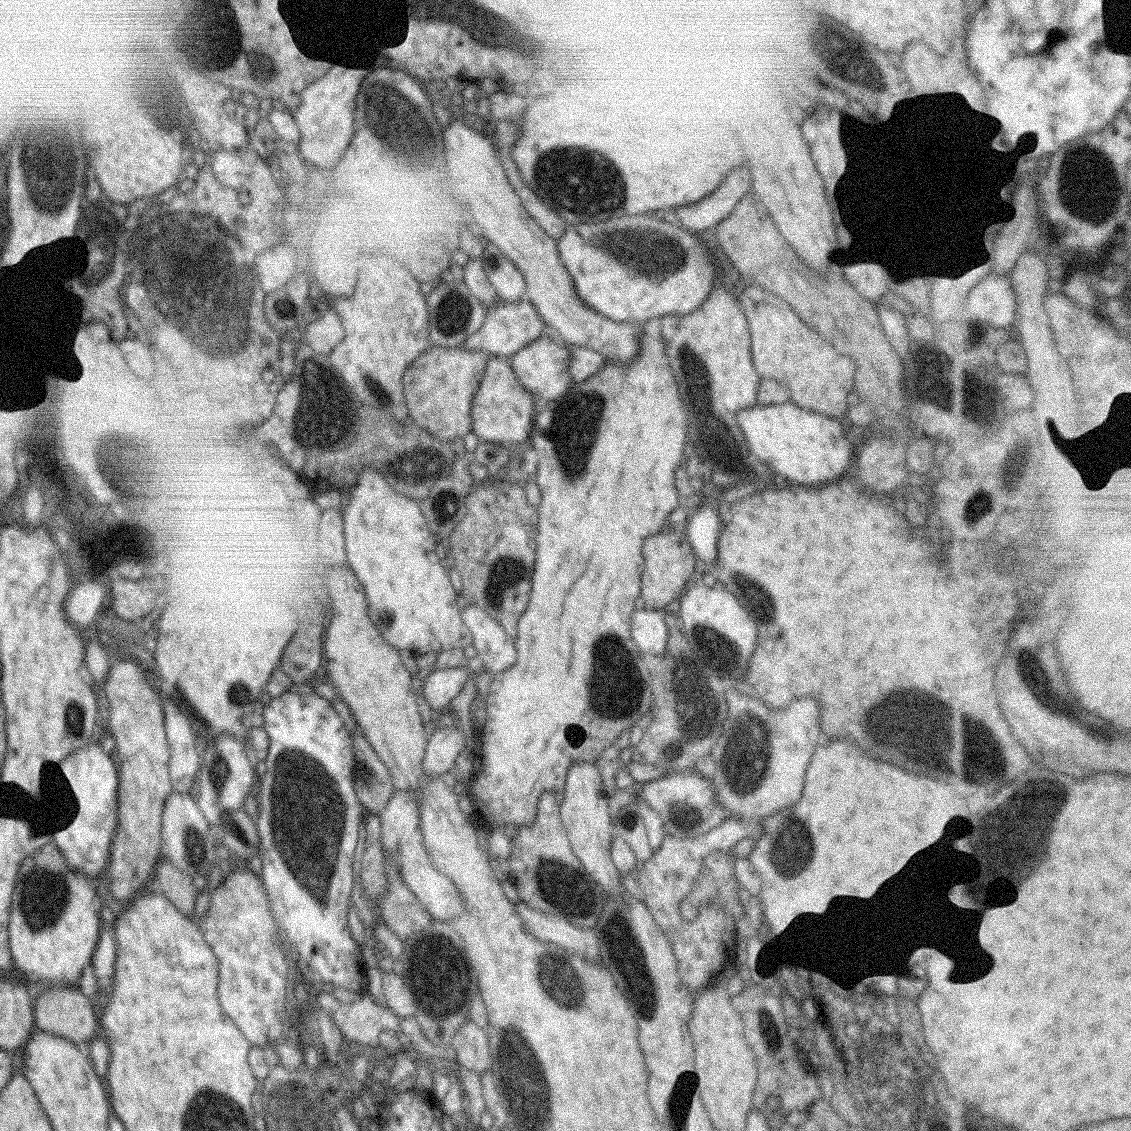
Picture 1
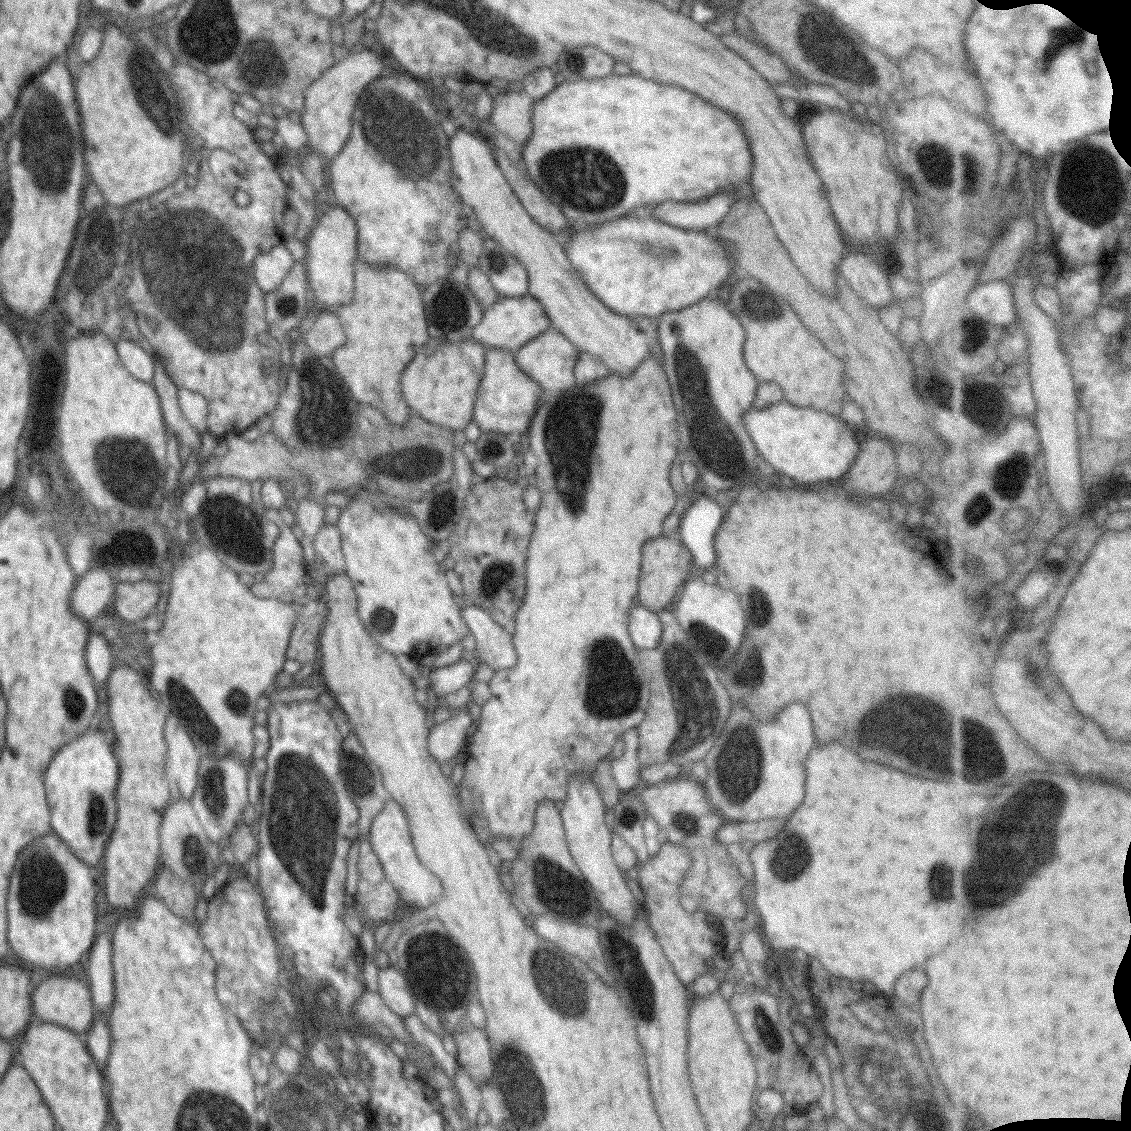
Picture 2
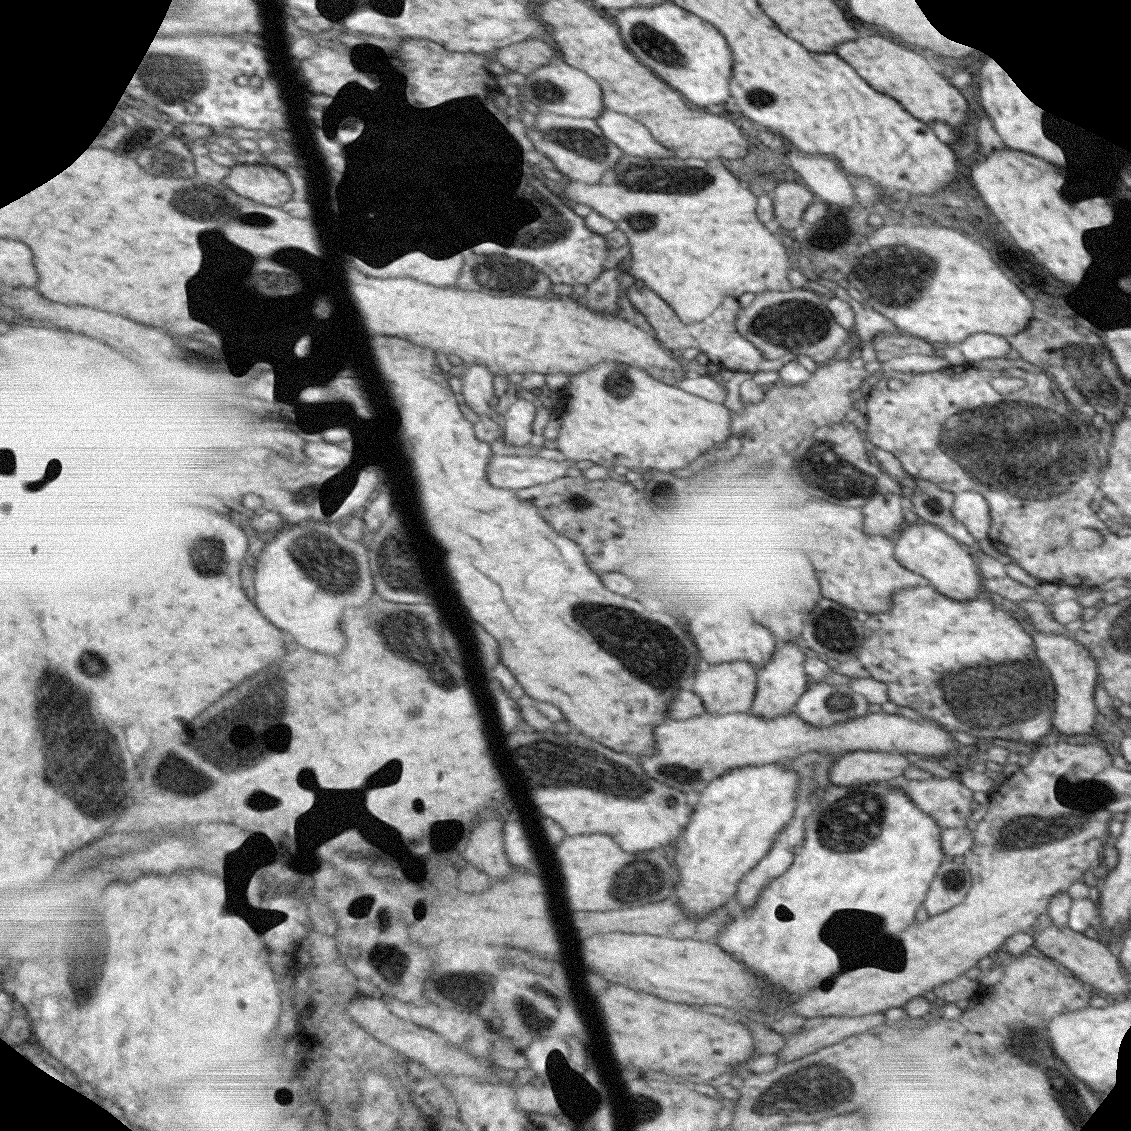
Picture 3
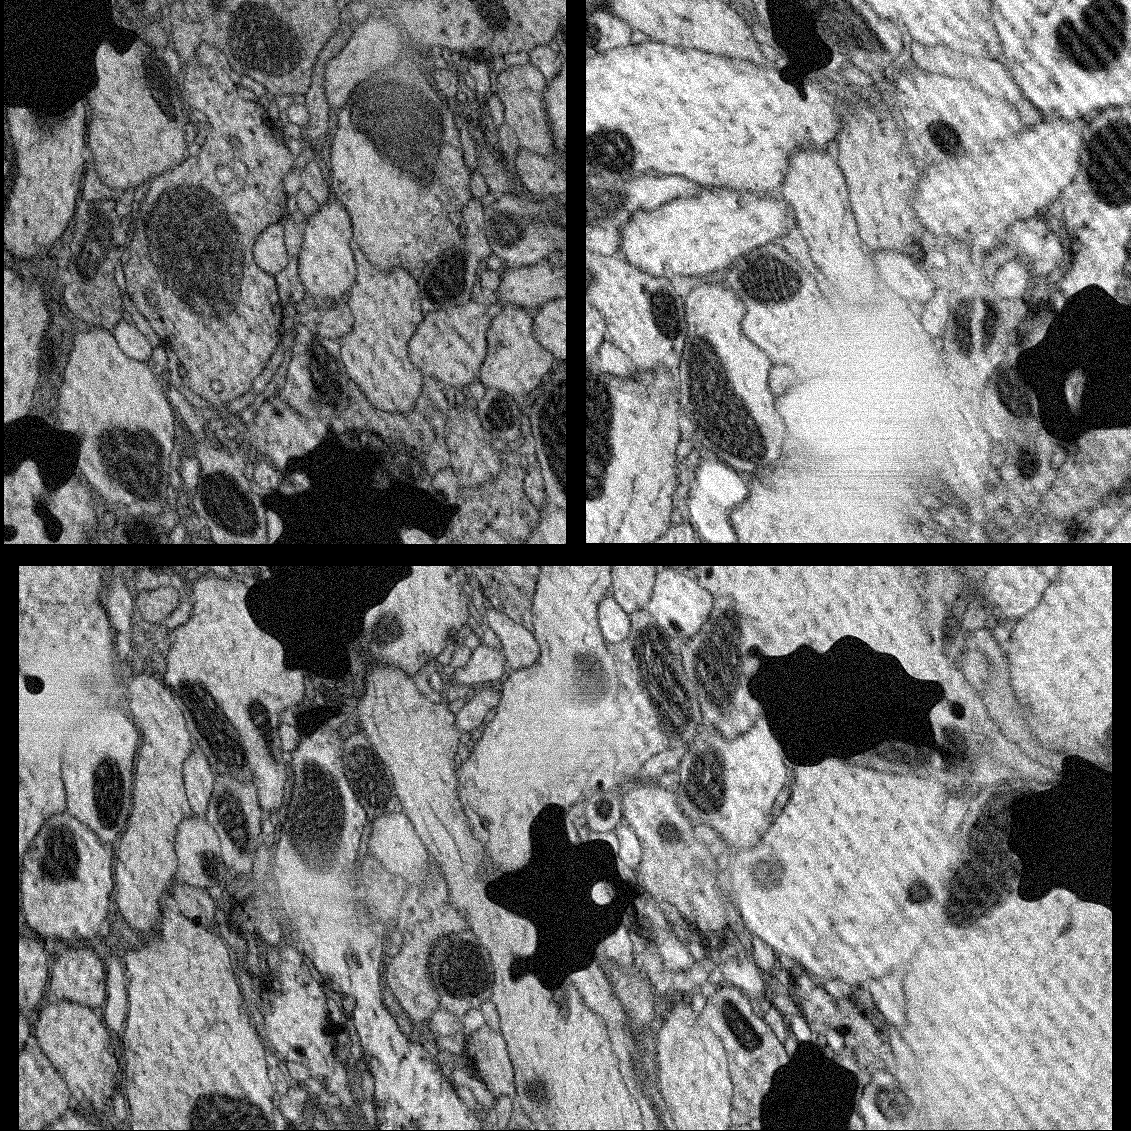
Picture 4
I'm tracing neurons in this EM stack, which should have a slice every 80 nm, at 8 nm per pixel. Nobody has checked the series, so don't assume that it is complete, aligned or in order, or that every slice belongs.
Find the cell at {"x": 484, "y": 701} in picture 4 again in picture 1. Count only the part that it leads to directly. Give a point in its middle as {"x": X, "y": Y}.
{"x": 442, "y": 749}

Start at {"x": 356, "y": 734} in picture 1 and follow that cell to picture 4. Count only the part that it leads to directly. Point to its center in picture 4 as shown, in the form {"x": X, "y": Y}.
{"x": 372, "y": 781}

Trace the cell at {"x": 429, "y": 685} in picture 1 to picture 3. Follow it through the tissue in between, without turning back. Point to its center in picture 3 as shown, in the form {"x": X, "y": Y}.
{"x": 517, "y": 433}

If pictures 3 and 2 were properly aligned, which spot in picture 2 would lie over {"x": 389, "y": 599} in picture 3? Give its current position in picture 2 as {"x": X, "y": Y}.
{"x": 727, "y": 705}

